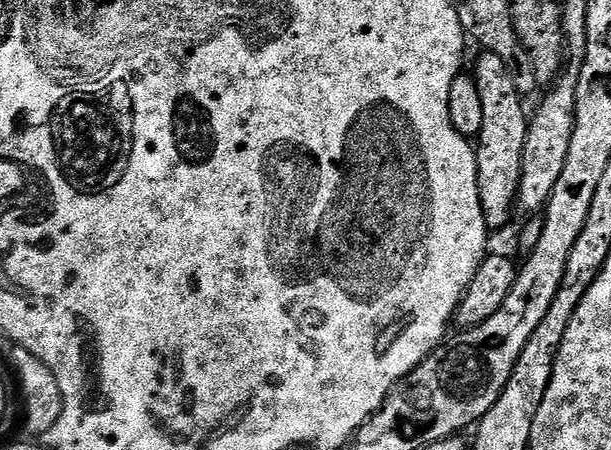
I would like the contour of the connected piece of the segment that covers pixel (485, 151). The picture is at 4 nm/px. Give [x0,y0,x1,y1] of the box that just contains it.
[475,51,529,228]

